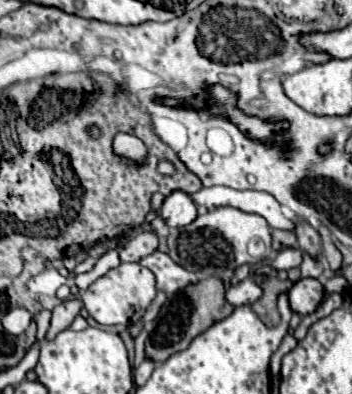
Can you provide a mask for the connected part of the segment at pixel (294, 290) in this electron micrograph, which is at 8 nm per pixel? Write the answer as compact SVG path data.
M299 279L289 289L287 295L289 295L289 305L295 313L309 315L319 307L323 299L323 287L317 279Z

